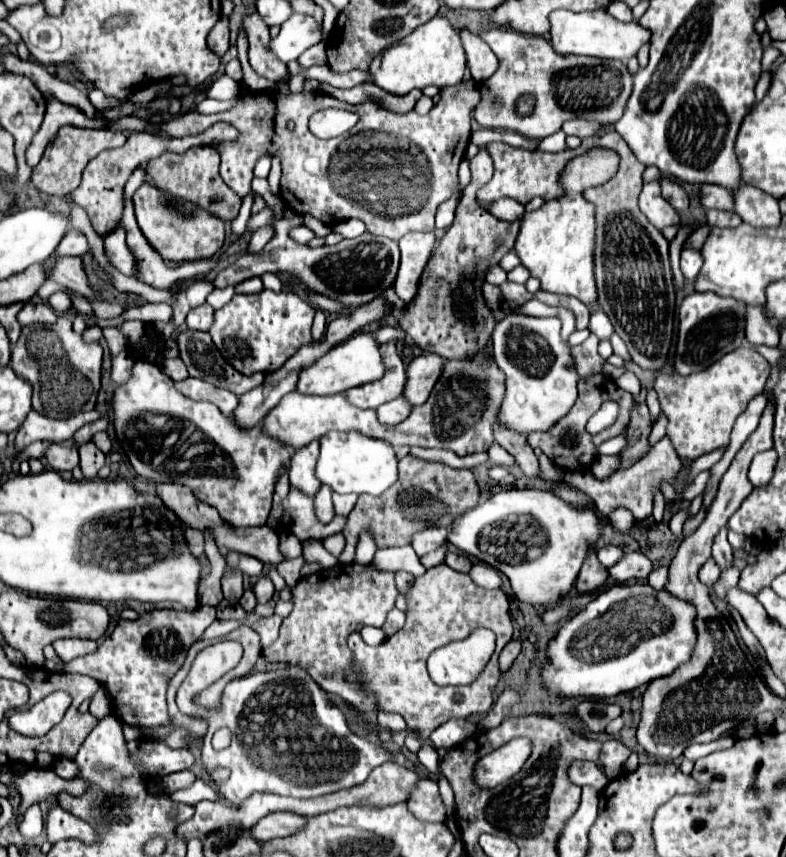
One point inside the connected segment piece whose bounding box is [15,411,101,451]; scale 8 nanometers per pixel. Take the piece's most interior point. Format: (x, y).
(37, 428)

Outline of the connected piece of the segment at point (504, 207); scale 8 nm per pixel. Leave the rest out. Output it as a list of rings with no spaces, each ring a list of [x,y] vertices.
[[[501,199],[501,201],[493,201],[489,205],[489,211],[497,217],[497,219],[503,219],[503,221],[519,221],[525,213],[523,205],[513,201],[513,199]]]

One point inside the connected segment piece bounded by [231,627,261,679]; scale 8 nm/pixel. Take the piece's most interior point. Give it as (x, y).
(249, 639)

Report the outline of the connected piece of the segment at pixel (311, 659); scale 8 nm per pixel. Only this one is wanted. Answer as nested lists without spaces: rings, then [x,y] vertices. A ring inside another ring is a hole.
[[[335,565],[333,569],[321,569],[313,575],[303,577],[295,587],[293,587],[293,611],[289,617],[283,619],[279,639],[271,643],[269,647],[263,649],[263,659],[269,663],[289,663],[305,669],[311,679],[315,679],[325,691],[353,703],[357,709],[371,709],[375,701],[371,701],[369,693],[363,693],[363,687],[359,685],[359,675],[351,669],[351,651],[347,647],[347,637],[353,631],[361,631],[363,627],[381,627],[385,623],[387,613],[395,607],[397,599],[397,587],[395,587],[395,577],[393,573],[385,573],[375,569],[373,565]]]

